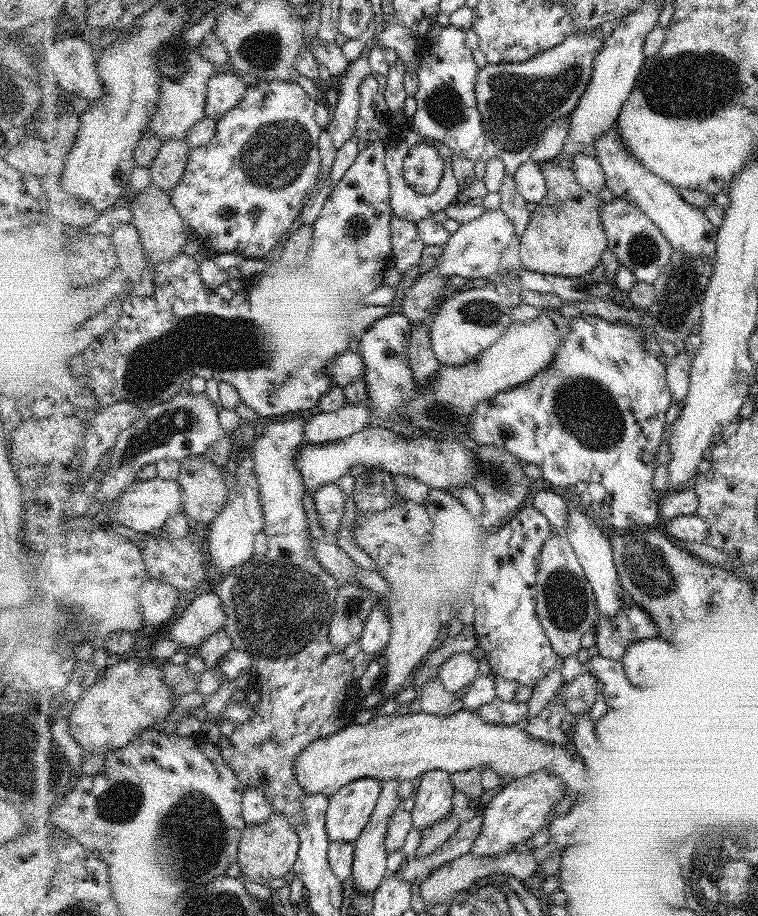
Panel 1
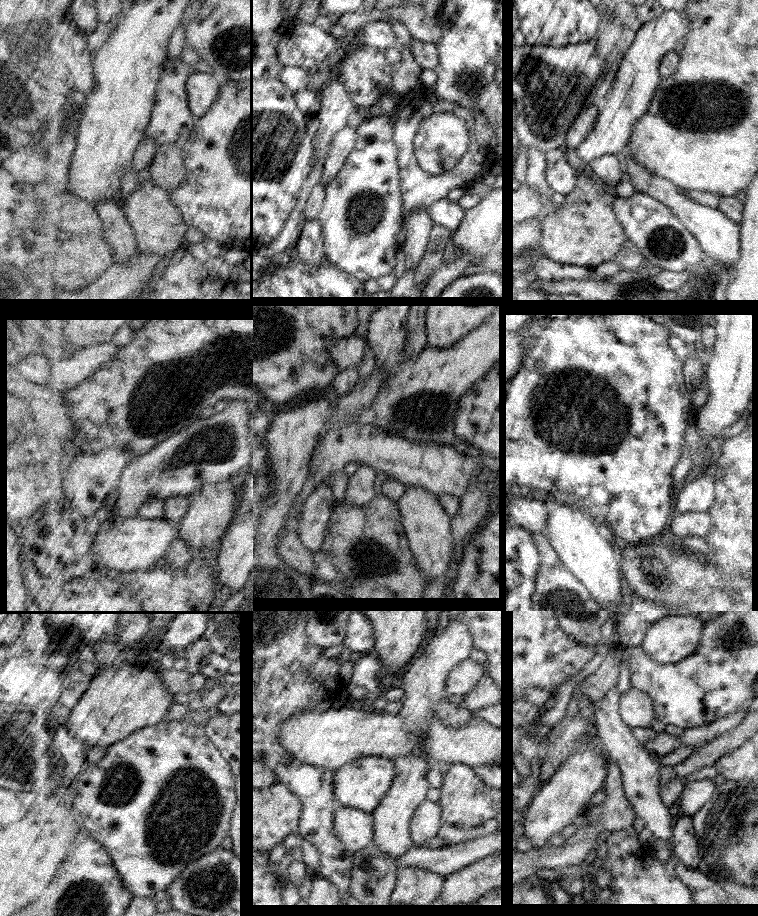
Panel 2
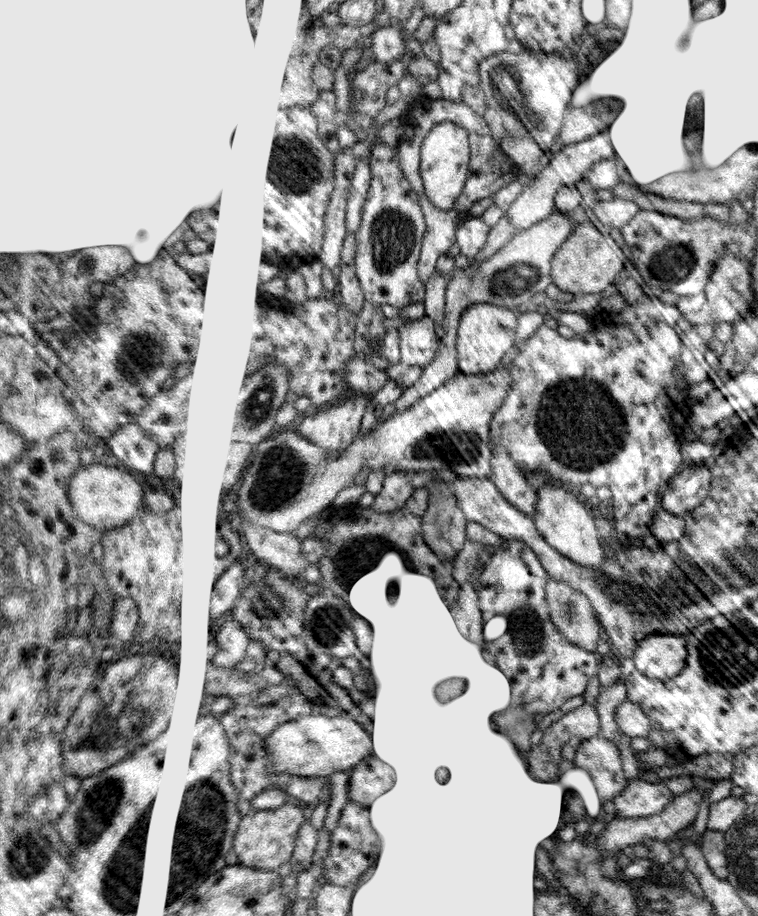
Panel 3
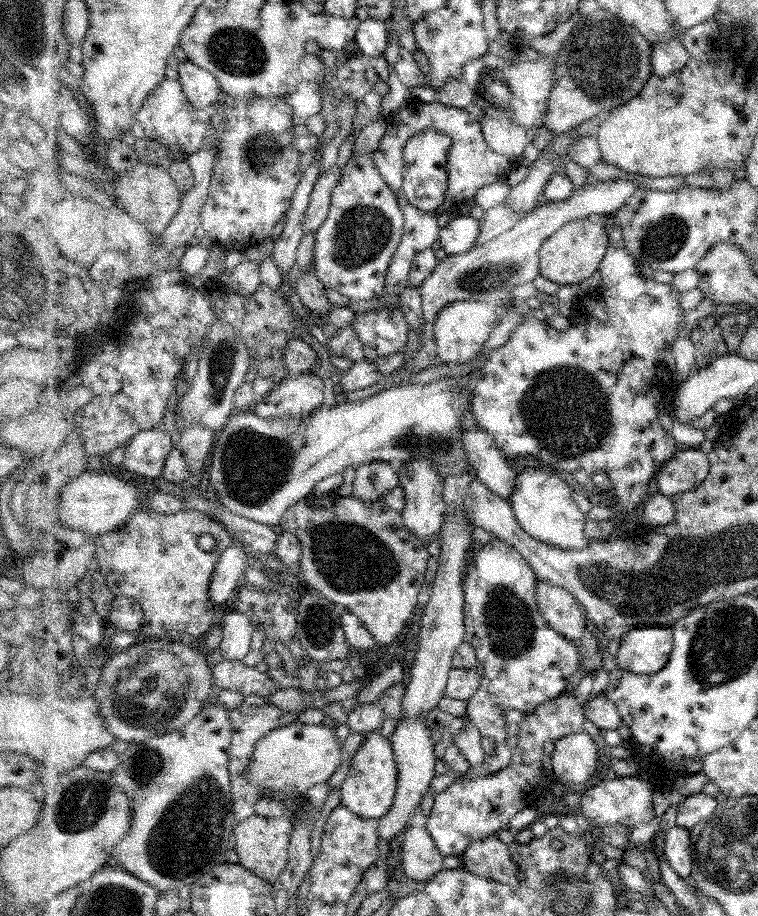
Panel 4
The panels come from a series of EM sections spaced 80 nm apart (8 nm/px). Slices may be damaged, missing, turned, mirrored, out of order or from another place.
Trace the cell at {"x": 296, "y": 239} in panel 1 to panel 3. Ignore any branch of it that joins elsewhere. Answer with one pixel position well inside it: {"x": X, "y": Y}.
{"x": 351, "y": 293}

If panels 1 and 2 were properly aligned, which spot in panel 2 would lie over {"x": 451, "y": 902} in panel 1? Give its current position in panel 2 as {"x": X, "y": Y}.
{"x": 488, "y": 898}

